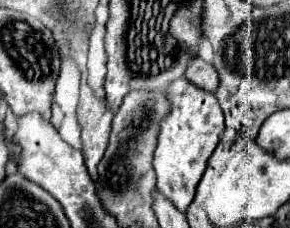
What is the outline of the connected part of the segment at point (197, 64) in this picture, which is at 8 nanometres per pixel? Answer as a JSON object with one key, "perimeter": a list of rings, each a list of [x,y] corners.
{"perimeter":[[[201,57],[191,59],[185,77],[187,77],[193,85],[197,85],[197,87],[201,87],[201,89],[205,89],[205,91],[213,91],[213,93],[215,93],[215,89],[217,89],[217,85],[219,85],[219,75],[217,75],[215,67],[213,67],[211,63],[205,63]]]}

